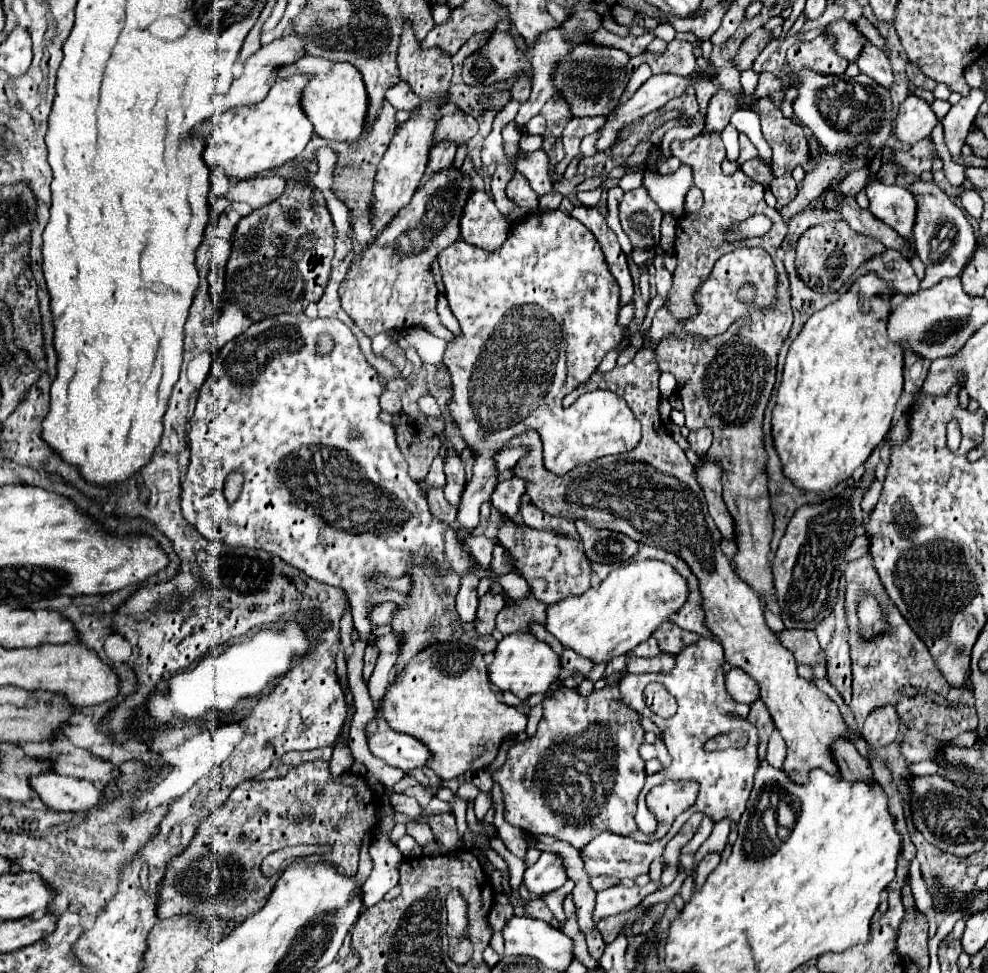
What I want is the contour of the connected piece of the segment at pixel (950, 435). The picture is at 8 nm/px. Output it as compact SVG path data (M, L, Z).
M948 424L947 426L947 446L950 450L956 451L961 442L961 431L959 425Z

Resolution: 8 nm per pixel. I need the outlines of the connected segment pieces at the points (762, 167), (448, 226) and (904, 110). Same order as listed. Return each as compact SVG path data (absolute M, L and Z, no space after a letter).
M754 158L754 160L748 160L740 166L740 170L750 176L754 182L760 182L760 184L770 184L772 180L772 168L766 166L760 158Z
M446 168L446 172L432 176L424 188L416 190L412 202L394 216L392 224L380 232L374 244L364 248L362 260L352 262L340 286L342 308L368 338L388 330L420 326L442 340L452 340L452 332L442 326L436 314L438 290L430 264L442 248L456 242L460 234L460 212L470 192L470 178L458 170Z
M908 96L900 104L898 116L894 120L894 136L904 146L914 146L916 142L924 140L936 124L938 118L932 112L930 104L916 96Z

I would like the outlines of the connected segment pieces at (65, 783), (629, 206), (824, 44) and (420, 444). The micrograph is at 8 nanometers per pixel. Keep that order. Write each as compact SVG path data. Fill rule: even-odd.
M46 772L30 778L30 784L40 800L52 810L82 812L102 802L102 792L88 780Z
M644 188L630 190L620 202L622 230L636 248L654 248L660 241L663 213Z
M824 34L816 36L810 42L792 44L786 50L786 62L792 70L814 70L824 76L842 76L848 68L848 60L832 52L832 40L828 40Z
M406 412L394 414L392 426L396 432L398 448L408 462L408 476L414 482L424 482L440 450L438 434L430 426L424 426L410 418Z

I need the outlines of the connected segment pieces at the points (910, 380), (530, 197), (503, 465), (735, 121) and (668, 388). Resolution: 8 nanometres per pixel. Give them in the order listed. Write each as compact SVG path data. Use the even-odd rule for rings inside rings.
M914 352L904 354L904 392L906 394L916 394L922 388L928 376L928 368L930 368L930 360L924 360Z
M516 172L514 178L508 182L506 186L506 196L516 204L516 206L522 206L522 208L538 208L538 198L534 194L534 190L530 188L528 180Z
M504 448L504 450L500 450L500 452L496 452L494 456L496 456L496 468L498 468L498 472L504 472L504 470L508 470L508 468L514 468L516 466L516 462L520 460L520 456L524 456L526 454L526 448Z
M750 108L736 110L736 112L732 114L730 124L732 124L738 132L746 134L746 136L752 140L752 144L756 146L758 156L764 158L764 162L770 163L772 150L768 148L768 142L764 140L762 132L760 132L760 118L758 118L758 114L756 114L754 110L750 110Z
M662 374L660 378L660 396L668 398L676 390L676 380L672 374Z

